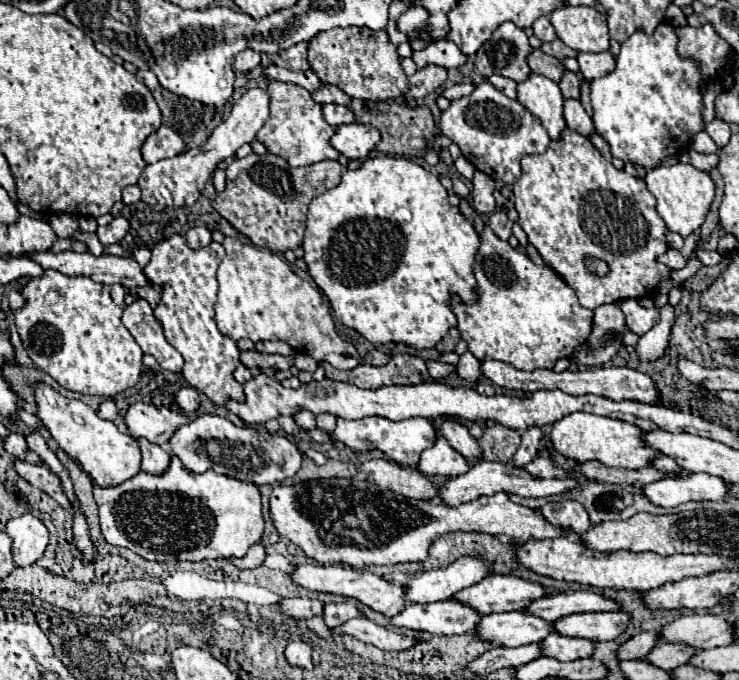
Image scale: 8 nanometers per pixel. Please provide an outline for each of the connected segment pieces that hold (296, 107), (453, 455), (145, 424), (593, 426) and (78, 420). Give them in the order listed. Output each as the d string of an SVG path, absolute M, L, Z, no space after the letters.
M271 82L267 94L271 104L271 116L257 132L257 140L269 150L269 154L287 160L291 166L311 166L323 160L339 158L339 152L329 142L335 134L335 128L325 122L323 108L311 98L305 88L299 88L297 84Z
M439 436L435 444L421 454L417 468L427 476L453 478L467 472L469 462L457 450L453 450L451 444L443 436Z
M137 402L125 412L125 424L135 438L147 438L153 444L167 444L173 432L177 432L183 424L189 424L191 418L165 408Z
M575 412L555 422L551 426L551 432L543 436L543 442L549 446L551 452L561 454L569 460L575 460L575 462L599 460L601 464L607 464L613 468L643 468L647 466L647 460L653 460L659 454L647 444L643 444L641 430L635 428L633 424L605 418L605 416L585 414L585 412Z
M35 382L33 394L37 404L37 418L45 424L59 448L83 464L97 486L119 486L141 470L141 452L137 440L123 434L115 422L101 420L87 404L61 396L45 382Z

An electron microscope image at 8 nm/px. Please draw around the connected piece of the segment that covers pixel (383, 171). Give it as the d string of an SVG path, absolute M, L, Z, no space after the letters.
M375 156L365 160L359 170L343 172L337 188L309 202L305 224L303 258L313 282L329 298L335 318L375 346L395 342L417 350L435 348L457 326L451 298L459 296L463 304L475 304L479 300L473 260L481 238L459 208L449 204L447 190L439 178L409 158Z

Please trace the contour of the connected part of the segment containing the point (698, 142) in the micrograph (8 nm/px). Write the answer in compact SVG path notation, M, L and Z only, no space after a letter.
M705 130L697 132L697 134L691 138L691 142L695 144L695 150L697 150L699 154L711 154L711 152L717 152L715 142L709 138L709 134L707 134Z

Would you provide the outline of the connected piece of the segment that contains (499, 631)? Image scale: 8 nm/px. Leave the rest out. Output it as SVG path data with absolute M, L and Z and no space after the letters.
M503 612L499 616L483 616L477 636L501 646L525 646L543 642L555 632L555 624L527 612Z

